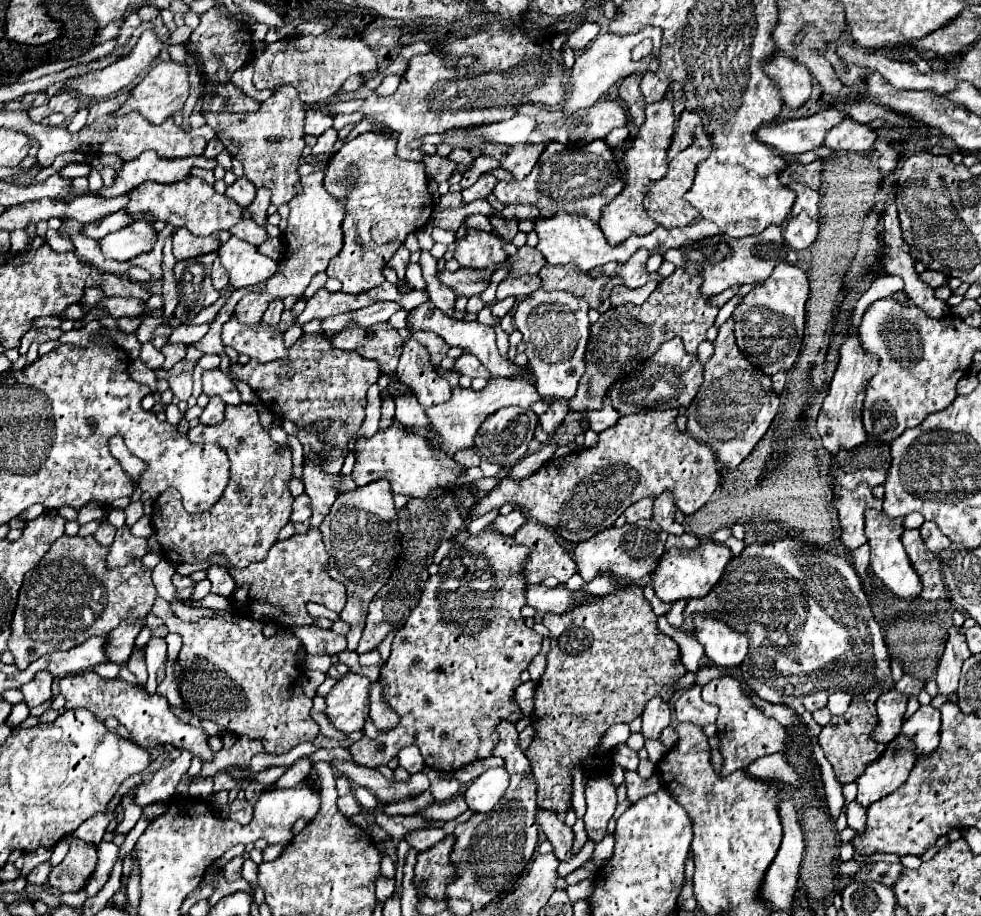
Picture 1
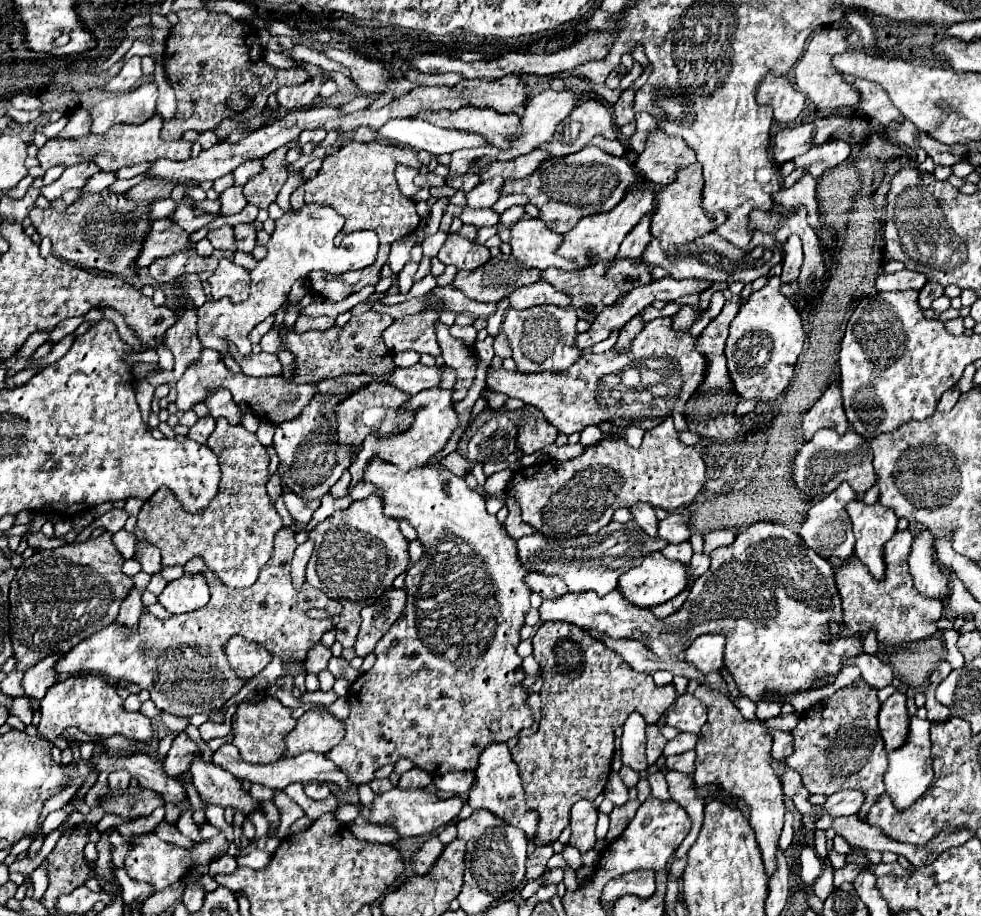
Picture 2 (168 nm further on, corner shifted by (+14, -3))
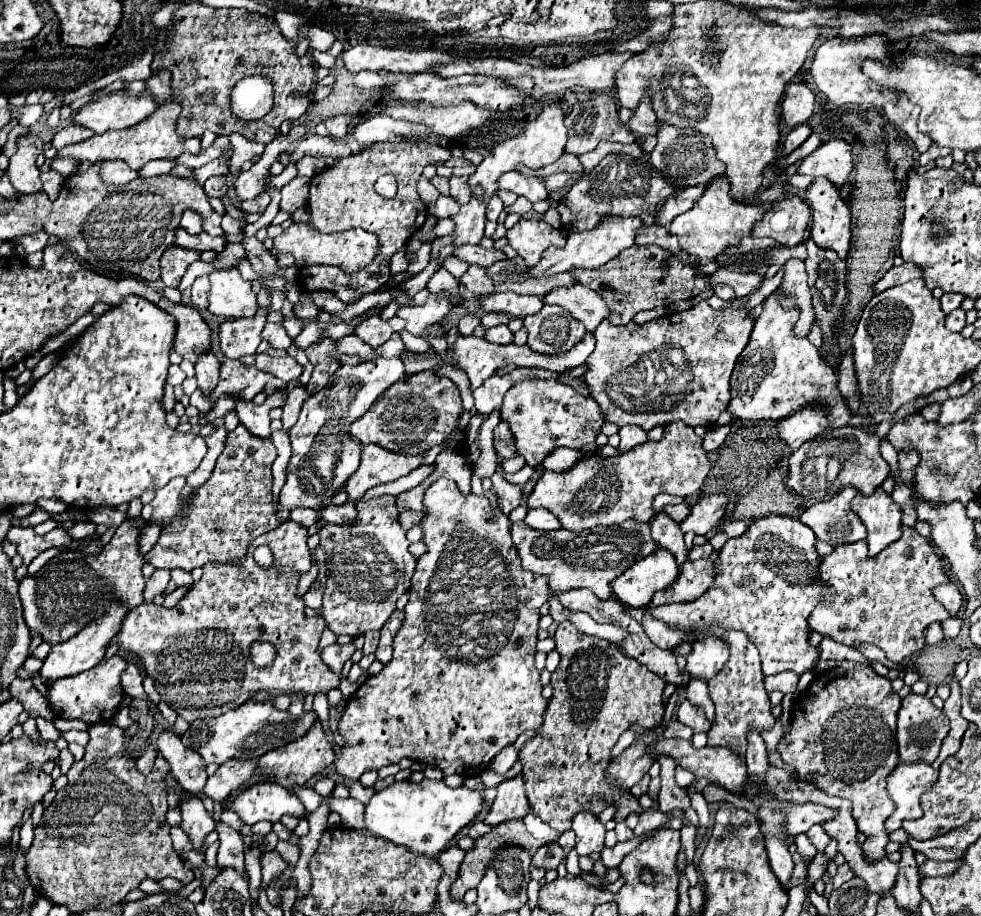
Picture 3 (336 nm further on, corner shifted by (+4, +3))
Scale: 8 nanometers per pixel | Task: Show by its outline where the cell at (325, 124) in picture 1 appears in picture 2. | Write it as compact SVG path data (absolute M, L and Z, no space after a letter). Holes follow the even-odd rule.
M324 128L306 130L306 132L300 132L300 136L298 136L298 144L304 146L306 142L322 142L324 138L326 138L326 130L324 130Z

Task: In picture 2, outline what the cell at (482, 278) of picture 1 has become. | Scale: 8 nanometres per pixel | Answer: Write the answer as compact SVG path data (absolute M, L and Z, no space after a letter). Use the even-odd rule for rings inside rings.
M498 254L474 272L456 272L452 288L460 290L470 300L498 302L514 288L540 280L538 270L524 268L512 254Z

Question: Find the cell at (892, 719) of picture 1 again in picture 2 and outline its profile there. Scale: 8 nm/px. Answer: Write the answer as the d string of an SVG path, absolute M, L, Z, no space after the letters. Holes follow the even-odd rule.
M894 692L886 702L882 702L878 712L878 728L886 750L894 750L902 746L908 728L906 696L902 692Z

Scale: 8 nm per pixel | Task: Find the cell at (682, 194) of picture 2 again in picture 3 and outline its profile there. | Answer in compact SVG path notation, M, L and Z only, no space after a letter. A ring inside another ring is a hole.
M718 176L712 180L712 184L706 188L702 198L694 204L692 210L676 216L670 224L670 232L678 236L680 248L694 256L700 264L708 264L716 260L722 252L726 252L730 246L738 246L744 236L752 236L752 228L756 222L764 218L764 214L772 208L772 204L744 204L732 198L730 194L730 182L726 176Z

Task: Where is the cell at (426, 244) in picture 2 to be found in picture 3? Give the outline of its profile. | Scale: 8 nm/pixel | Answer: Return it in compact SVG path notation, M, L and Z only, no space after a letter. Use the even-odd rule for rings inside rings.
M448 258L448 262L444 262L444 268L446 268L454 278L460 278L460 276L468 270L468 264L464 264L464 262L458 260L458 258Z

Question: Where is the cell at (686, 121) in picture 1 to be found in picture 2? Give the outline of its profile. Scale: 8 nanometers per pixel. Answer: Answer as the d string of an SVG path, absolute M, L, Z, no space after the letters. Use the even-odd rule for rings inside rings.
M656 130L648 136L644 152L638 156L640 172L654 184L666 186L674 180L674 172L686 164L694 164L696 154L688 148L683 138L666 136L664 130Z

